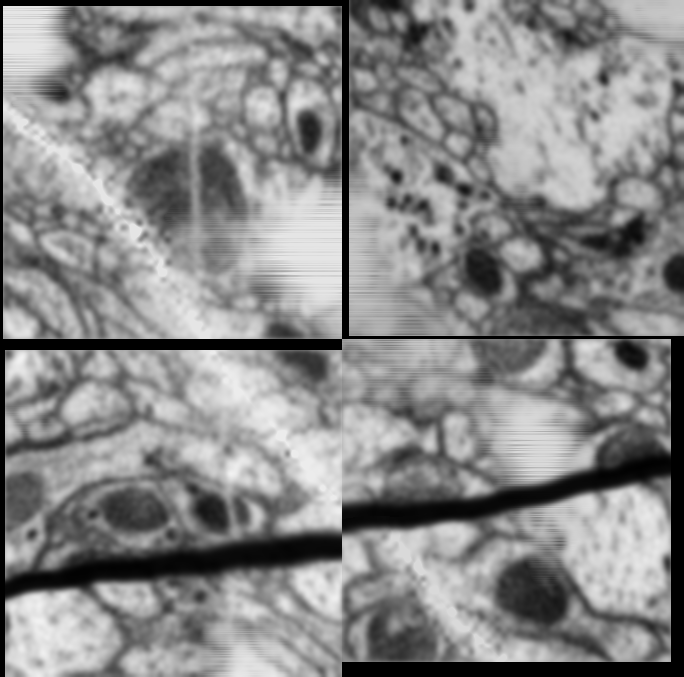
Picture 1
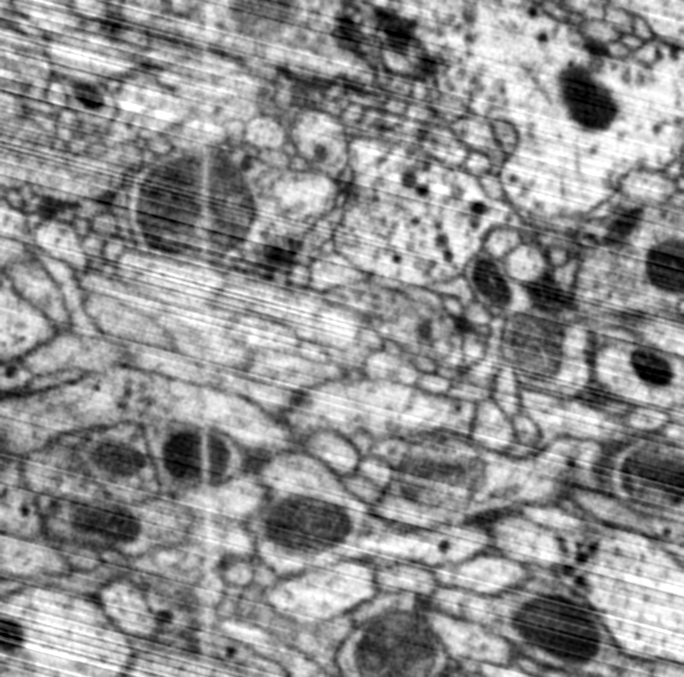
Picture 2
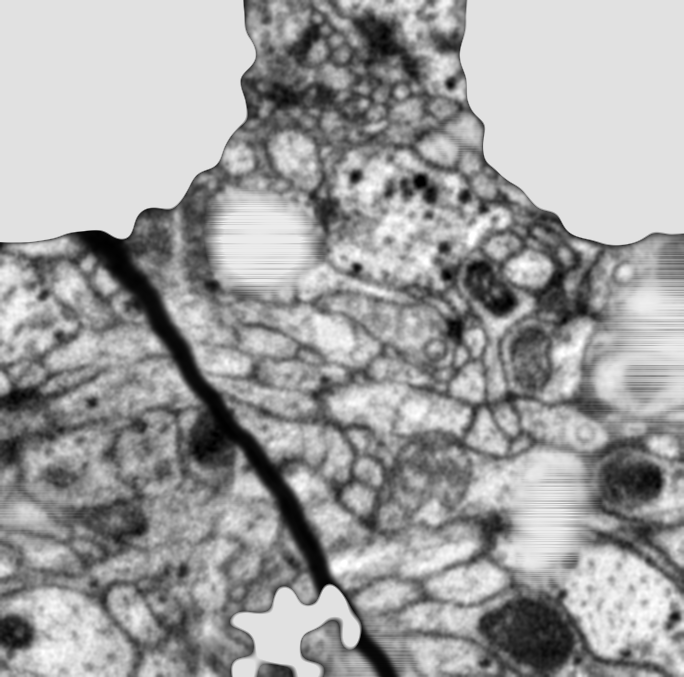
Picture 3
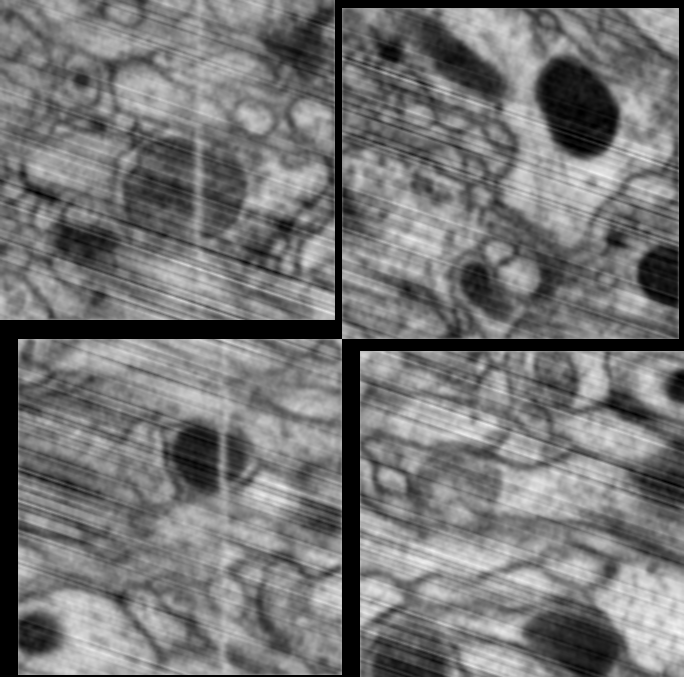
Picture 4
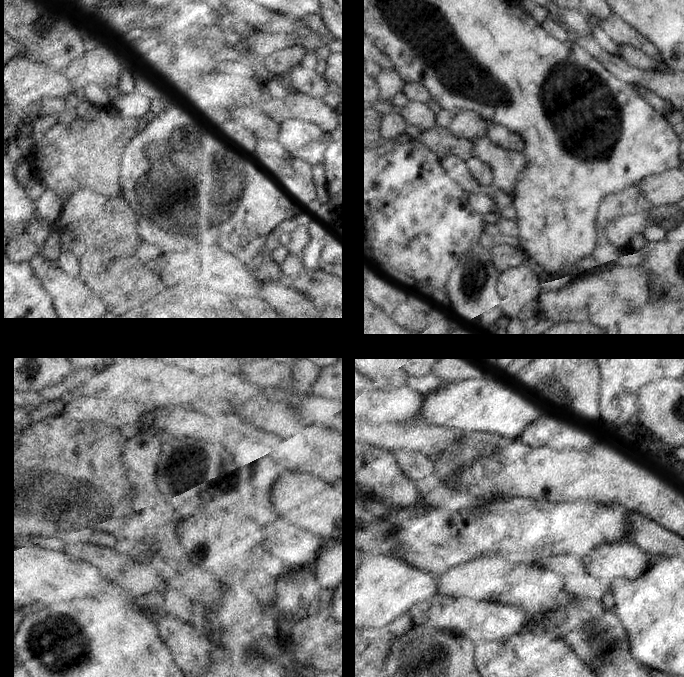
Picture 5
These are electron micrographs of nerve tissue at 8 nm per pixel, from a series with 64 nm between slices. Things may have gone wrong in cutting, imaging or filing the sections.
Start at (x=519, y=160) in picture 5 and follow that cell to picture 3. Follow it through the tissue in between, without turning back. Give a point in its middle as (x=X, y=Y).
(x=468, y=128)

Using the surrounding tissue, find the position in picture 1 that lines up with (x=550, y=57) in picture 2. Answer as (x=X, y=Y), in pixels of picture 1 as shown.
(x=521, y=41)

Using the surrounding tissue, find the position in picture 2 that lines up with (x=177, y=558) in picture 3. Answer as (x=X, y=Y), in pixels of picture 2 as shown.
(x=169, y=562)

